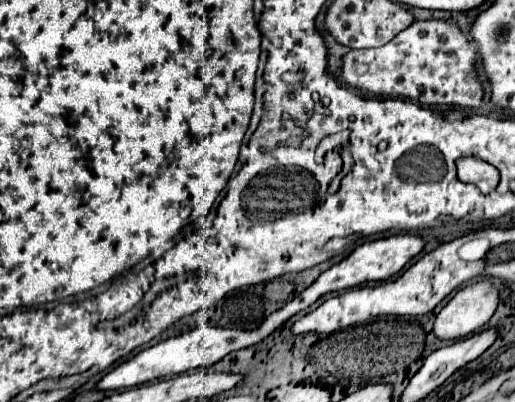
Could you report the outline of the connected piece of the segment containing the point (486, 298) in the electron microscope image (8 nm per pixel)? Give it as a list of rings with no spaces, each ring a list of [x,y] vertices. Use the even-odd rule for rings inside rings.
[[[479,280],[461,288],[435,318],[435,336],[459,340],[483,328],[497,310],[499,288],[491,280]]]

